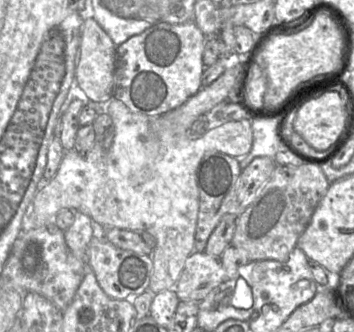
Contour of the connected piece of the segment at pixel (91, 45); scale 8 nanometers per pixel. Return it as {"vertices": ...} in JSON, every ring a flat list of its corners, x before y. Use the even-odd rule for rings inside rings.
{"vertices":[[87,17,84,20,77,53,75,77,80,88,93,102,107,104,113,97,116,48,117,46,115,46,109,35,93,17]]}

